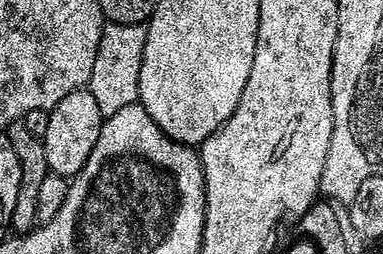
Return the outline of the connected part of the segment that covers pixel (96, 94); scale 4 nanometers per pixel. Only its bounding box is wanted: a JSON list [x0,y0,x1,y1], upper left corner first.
[89,22,147,118]

